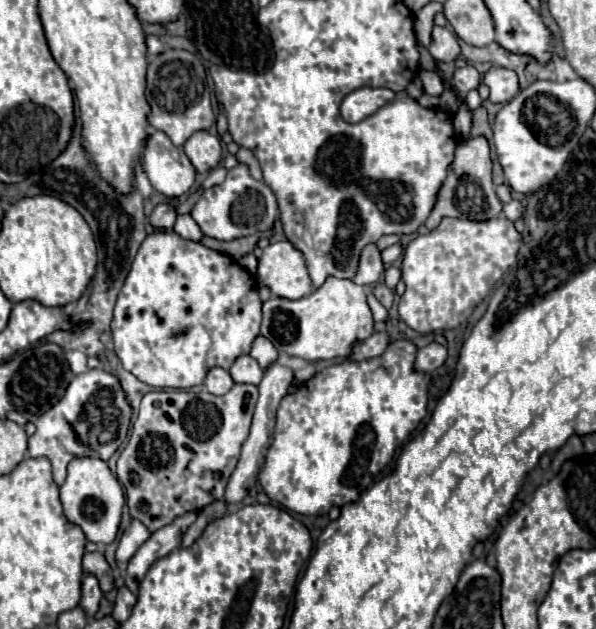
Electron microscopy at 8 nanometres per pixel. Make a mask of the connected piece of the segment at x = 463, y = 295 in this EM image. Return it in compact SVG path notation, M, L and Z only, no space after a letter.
M504 216L484 222L442 218L436 230L416 236L404 250L402 280L406 292L398 304L400 318L420 334L464 324L502 274L516 264L520 244L522 236Z

